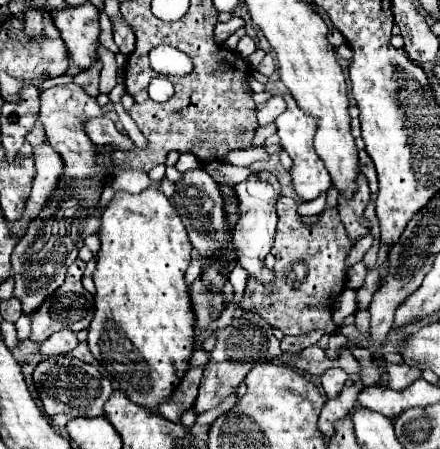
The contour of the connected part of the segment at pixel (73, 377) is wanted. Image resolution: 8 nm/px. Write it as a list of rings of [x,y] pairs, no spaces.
[[[48,357],[34,369],[34,385],[42,399],[46,415],[52,419],[54,427],[62,431],[66,423],[74,417],[100,417],[104,415],[104,403],[110,399],[114,387],[112,383],[88,363],[72,357]]]

